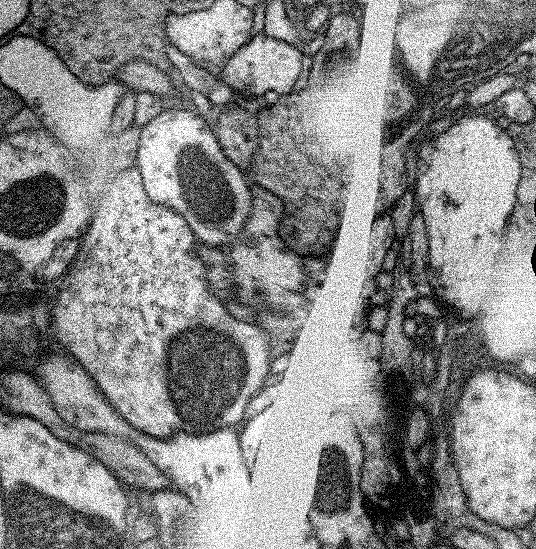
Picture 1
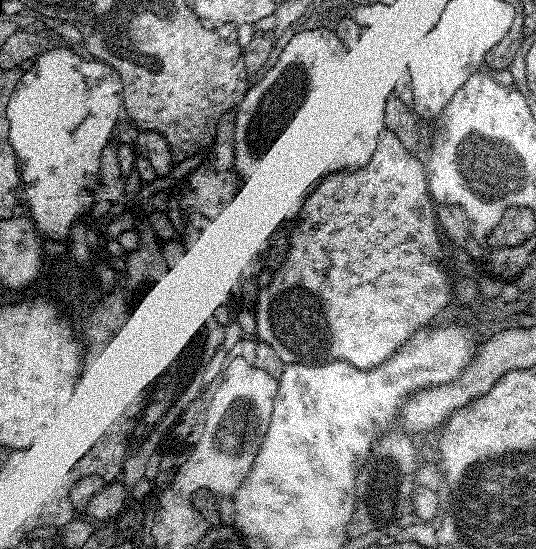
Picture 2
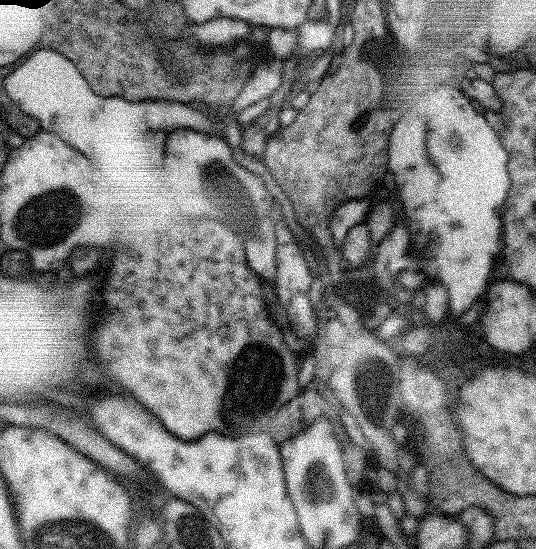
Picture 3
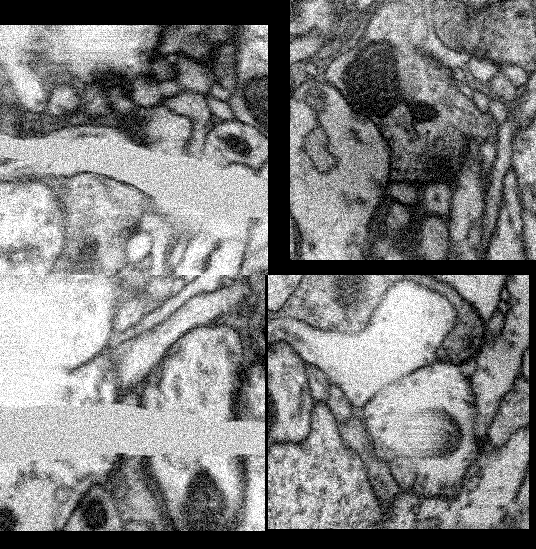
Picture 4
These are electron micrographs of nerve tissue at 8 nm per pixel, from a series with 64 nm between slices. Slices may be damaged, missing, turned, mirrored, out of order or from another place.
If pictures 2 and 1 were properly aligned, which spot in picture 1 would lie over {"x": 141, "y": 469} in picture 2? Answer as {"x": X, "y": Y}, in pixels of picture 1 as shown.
{"x": 410, "y": 528}

